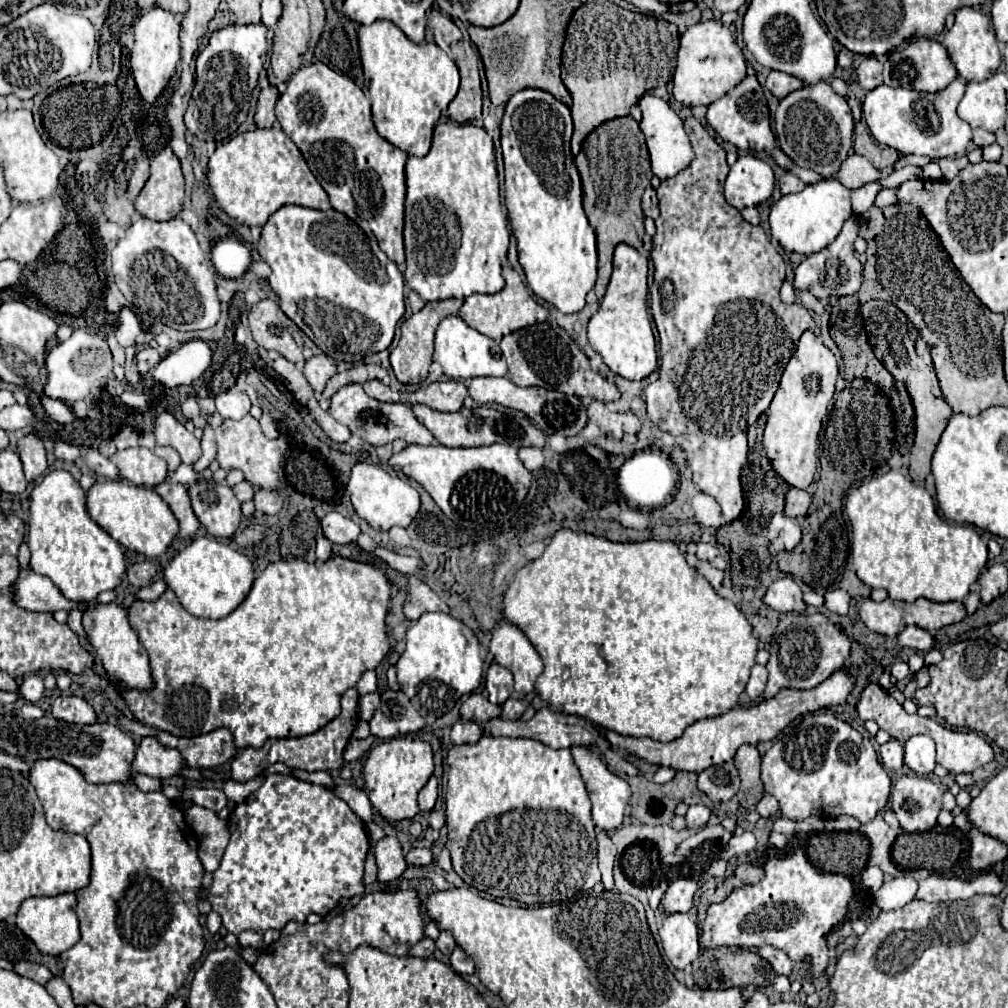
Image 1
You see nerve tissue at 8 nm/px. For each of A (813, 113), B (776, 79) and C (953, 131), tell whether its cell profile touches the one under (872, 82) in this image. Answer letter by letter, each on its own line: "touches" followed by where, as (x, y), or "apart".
A: apart
B: apart
C: touches (875, 87)

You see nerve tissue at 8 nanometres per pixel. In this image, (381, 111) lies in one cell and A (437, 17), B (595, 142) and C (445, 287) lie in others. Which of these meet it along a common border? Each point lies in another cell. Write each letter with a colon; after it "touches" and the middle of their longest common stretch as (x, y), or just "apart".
A: touches (439, 46)
B: apart
C: touches (430, 145)

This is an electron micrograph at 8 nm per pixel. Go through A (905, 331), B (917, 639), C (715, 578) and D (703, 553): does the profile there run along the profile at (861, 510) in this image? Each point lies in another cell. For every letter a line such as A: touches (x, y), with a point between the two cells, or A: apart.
A: touches (908, 464)
B: apart
C: apart
D: apart

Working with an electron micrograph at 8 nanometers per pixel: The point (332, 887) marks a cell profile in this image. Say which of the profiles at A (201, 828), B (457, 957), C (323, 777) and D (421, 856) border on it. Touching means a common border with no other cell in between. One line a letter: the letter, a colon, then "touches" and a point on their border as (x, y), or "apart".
A: touches (225, 846)
B: apart
C: touches (312, 782)
D: apart

